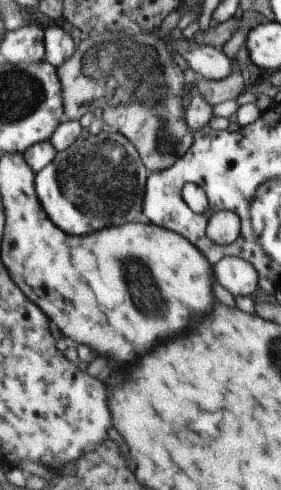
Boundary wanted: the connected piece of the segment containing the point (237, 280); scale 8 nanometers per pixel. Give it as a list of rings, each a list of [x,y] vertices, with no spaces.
[[[238,254],[218,261],[214,265],[214,274],[217,281],[235,298],[250,296],[258,288],[260,279],[257,268]]]

